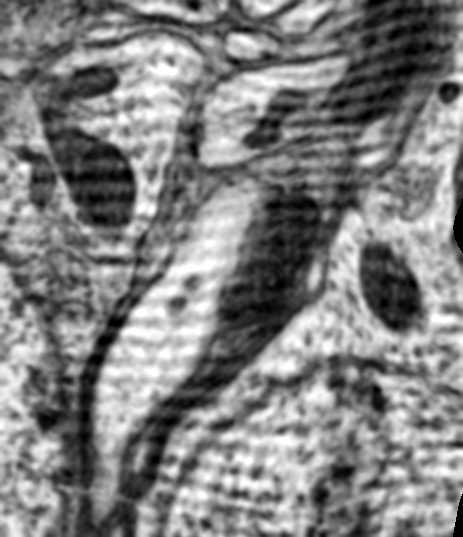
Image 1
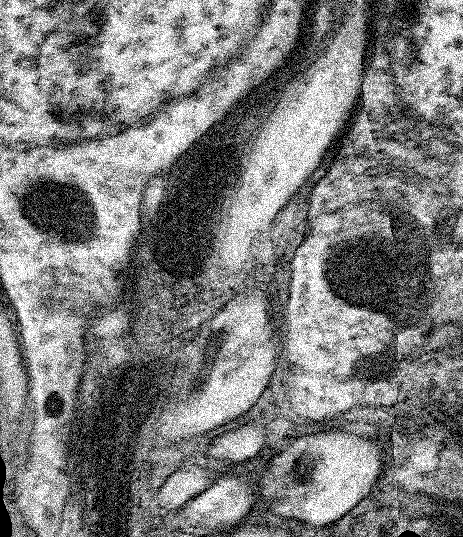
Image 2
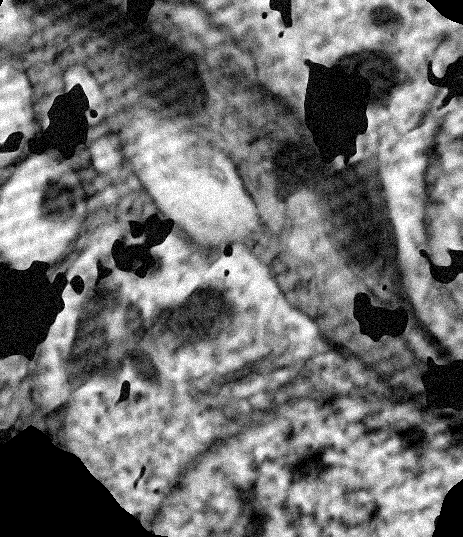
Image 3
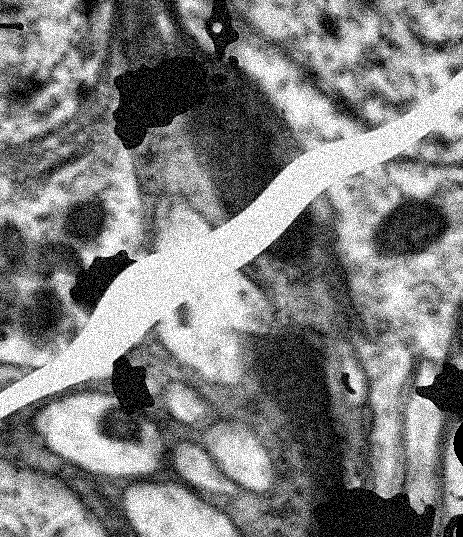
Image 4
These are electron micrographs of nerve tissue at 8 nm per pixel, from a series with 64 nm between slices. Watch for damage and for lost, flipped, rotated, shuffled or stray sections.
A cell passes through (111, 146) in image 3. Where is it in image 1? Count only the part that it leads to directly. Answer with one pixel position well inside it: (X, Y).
(254, 45)

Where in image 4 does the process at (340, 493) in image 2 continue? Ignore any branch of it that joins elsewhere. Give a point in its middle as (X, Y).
(103, 434)

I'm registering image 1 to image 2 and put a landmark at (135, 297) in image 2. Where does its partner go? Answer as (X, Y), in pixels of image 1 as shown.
(340, 178)

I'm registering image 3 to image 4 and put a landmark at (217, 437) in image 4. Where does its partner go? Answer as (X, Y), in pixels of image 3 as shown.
(93, 126)

